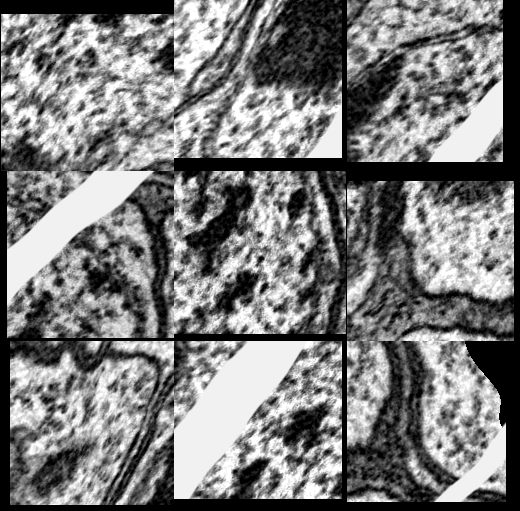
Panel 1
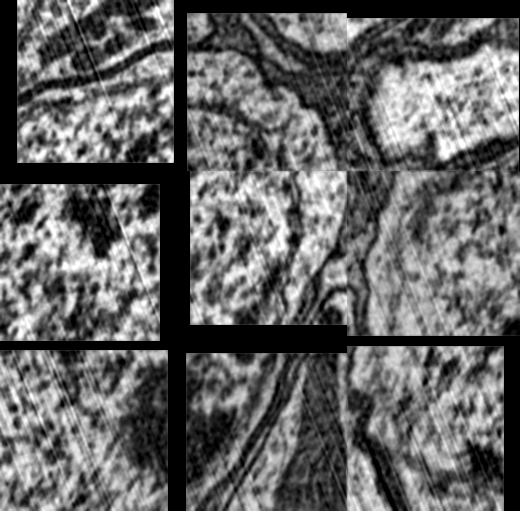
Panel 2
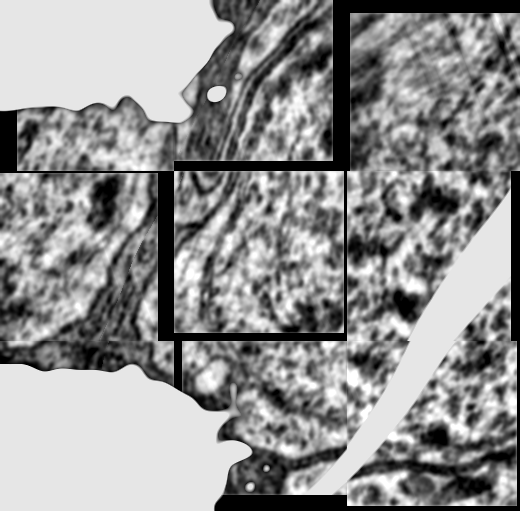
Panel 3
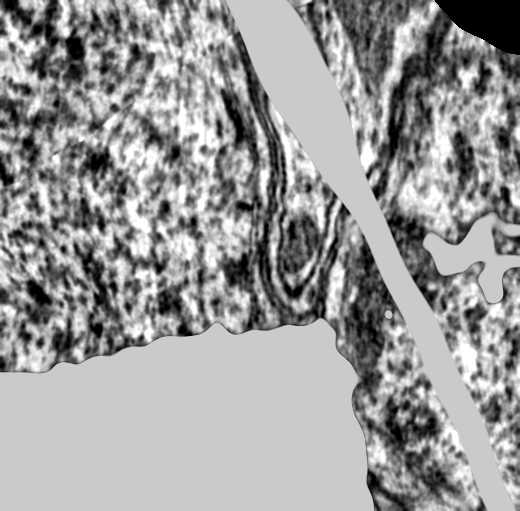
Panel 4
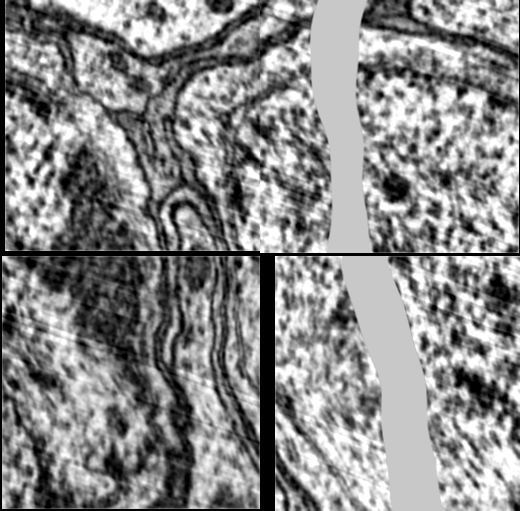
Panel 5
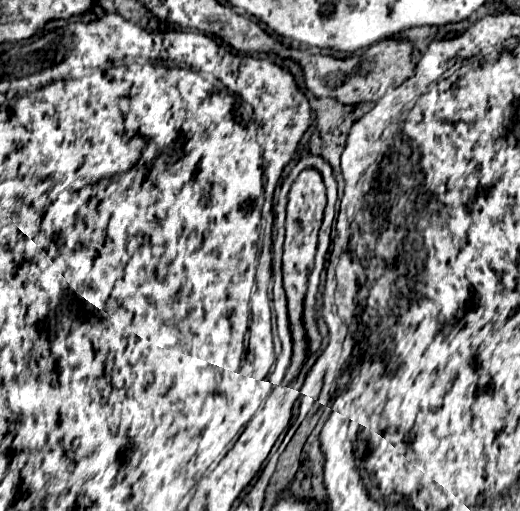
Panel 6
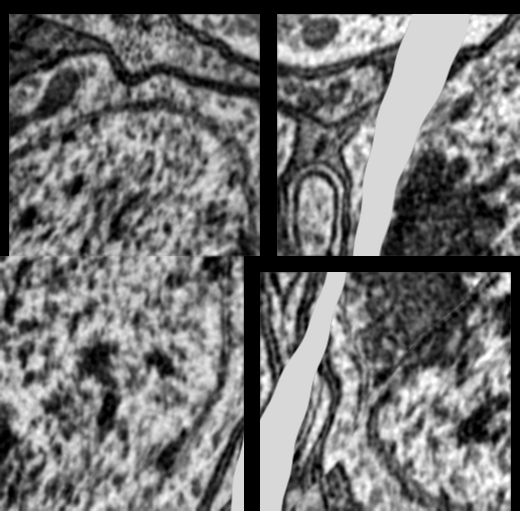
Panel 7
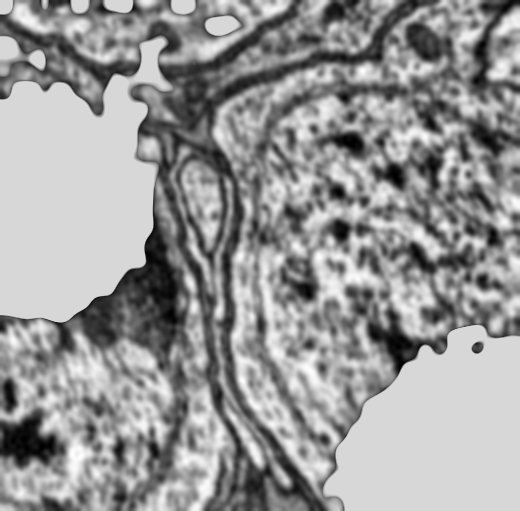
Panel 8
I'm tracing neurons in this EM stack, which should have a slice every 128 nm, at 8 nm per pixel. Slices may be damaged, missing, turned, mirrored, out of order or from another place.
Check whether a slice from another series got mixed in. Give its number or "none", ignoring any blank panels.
none

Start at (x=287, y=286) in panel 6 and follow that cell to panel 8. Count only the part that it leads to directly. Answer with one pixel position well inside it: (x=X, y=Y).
(x=200, y=184)

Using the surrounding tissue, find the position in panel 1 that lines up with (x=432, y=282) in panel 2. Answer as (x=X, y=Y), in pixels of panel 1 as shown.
(x=145, y=115)

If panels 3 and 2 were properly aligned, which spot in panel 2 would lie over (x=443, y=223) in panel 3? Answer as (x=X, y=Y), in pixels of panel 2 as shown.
(x=43, y=327)

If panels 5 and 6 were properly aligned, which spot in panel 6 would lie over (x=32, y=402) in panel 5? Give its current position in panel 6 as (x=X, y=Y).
(x=448, y=392)

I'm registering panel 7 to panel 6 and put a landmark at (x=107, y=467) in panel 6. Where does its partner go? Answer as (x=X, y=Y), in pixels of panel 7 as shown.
(x=71, y=479)

